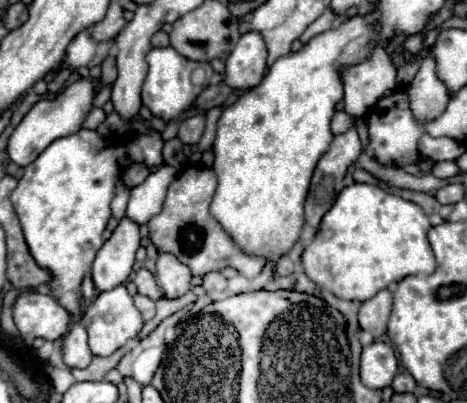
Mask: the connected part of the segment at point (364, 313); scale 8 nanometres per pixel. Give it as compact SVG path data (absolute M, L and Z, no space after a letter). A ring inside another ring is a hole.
M380 290L374 298L366 300L360 304L360 328L370 332L374 338L382 336L386 332L386 324L388 324L388 316L392 312L392 292Z

